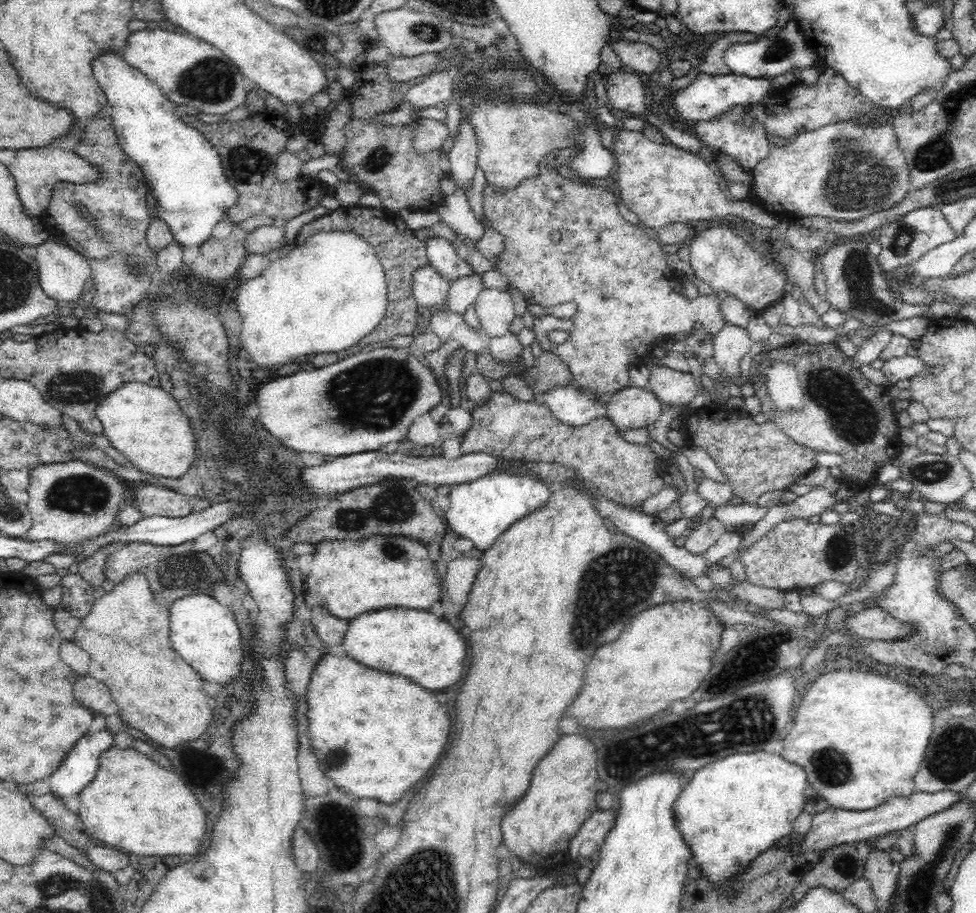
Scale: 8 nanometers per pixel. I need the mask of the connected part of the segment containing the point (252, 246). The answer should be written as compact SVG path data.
M273 225L257 227L246 237L244 243L245 252L248 255L279 254L287 247L284 236L284 229L274 227Z

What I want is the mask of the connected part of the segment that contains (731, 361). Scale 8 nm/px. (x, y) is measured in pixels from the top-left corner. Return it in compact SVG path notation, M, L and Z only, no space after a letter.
M726 324L713 336L714 362L733 382L740 378L740 361L748 354L752 343L747 329L736 325Z

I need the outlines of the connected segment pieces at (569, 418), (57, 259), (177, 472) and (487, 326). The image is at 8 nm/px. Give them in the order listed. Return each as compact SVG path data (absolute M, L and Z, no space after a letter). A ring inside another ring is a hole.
M554 386L542 396L552 414L563 424L582 426L598 416L594 401L578 386Z
M46 241L33 249L38 263L38 278L40 286L46 295L55 301L66 300L75 304L81 303L84 284L91 278L89 260L75 245L62 245L54 241Z
M139 382L122 385L97 406L95 414L111 446L138 470L156 477L180 478L190 468L195 440L189 420L175 398L159 386Z
M485 288L476 297L473 306L481 324L482 333L487 339L508 334L508 328L510 328L512 320L516 318L509 290Z

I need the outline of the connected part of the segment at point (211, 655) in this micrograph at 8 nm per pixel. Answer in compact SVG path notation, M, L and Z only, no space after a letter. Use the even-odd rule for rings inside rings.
M206 594L184 595L174 599L170 606L170 640L176 648L176 652L190 662L194 670L208 682L218 682L225 685L238 676L245 654L242 652L242 637L231 607L224 606L220 602Z

